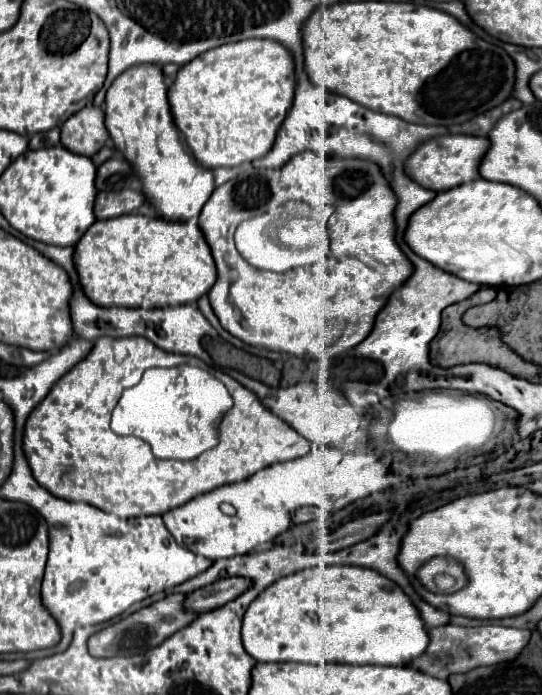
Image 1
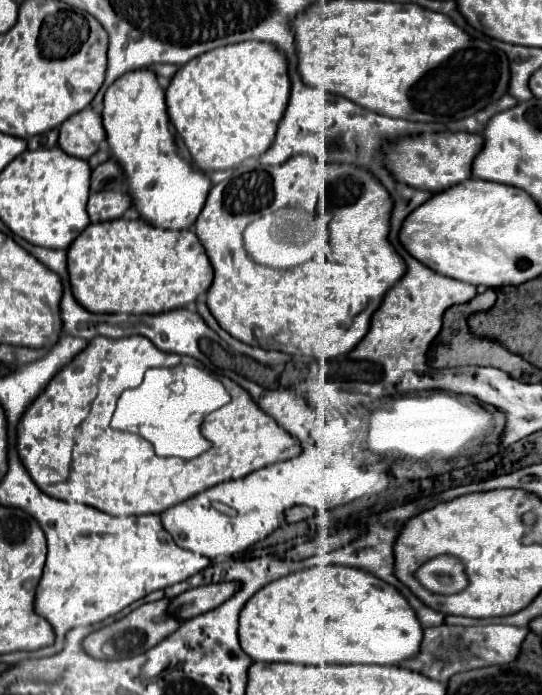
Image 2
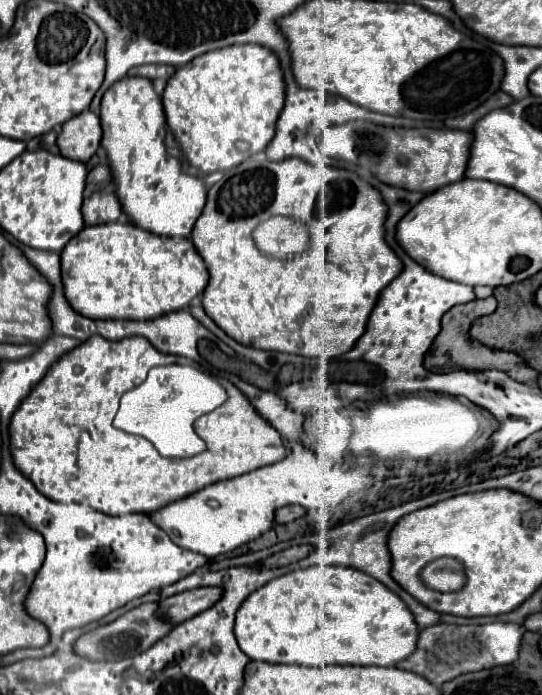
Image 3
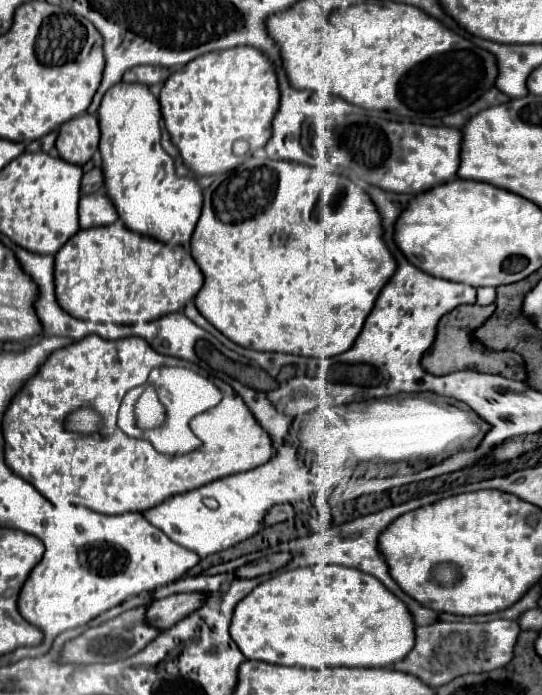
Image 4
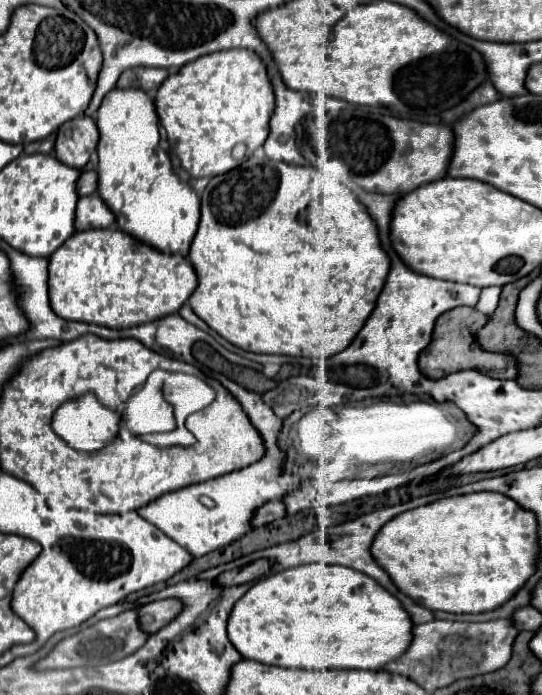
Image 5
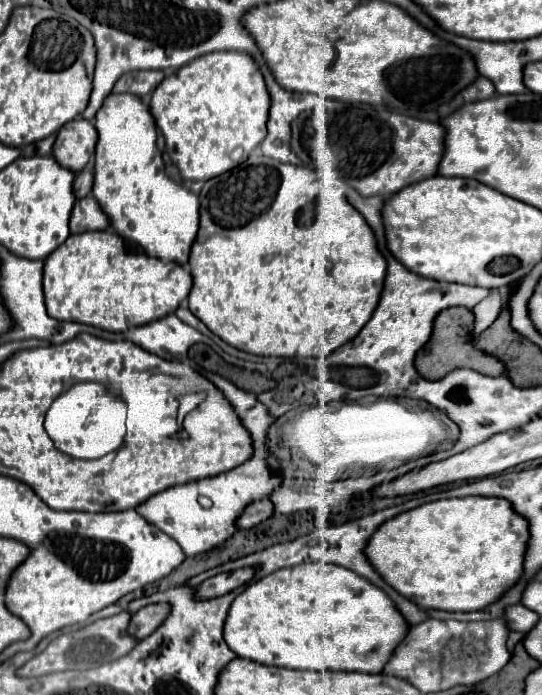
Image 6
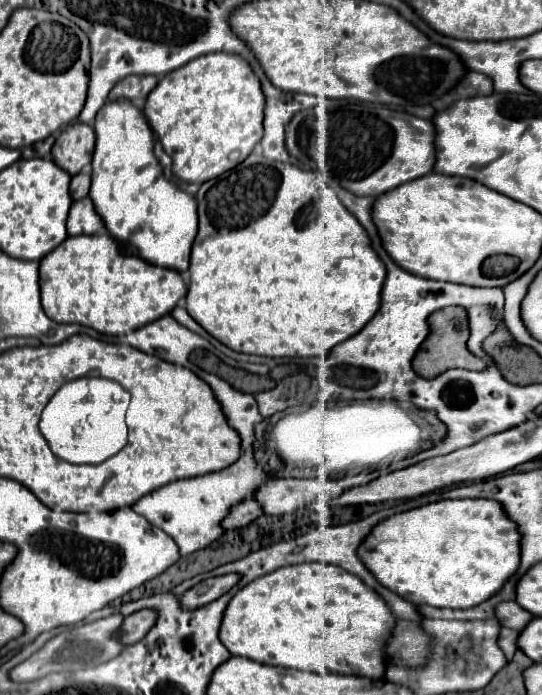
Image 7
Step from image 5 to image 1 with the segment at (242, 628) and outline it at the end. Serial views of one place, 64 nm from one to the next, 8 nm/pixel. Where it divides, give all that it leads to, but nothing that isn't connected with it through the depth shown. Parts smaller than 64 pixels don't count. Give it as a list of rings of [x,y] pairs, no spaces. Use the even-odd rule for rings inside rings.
[[[316,566],[280,578],[248,606],[242,622],[242,644],[258,662],[406,666],[426,652],[430,636],[420,612],[412,608],[412,600],[392,580],[384,580],[370,568]]]

